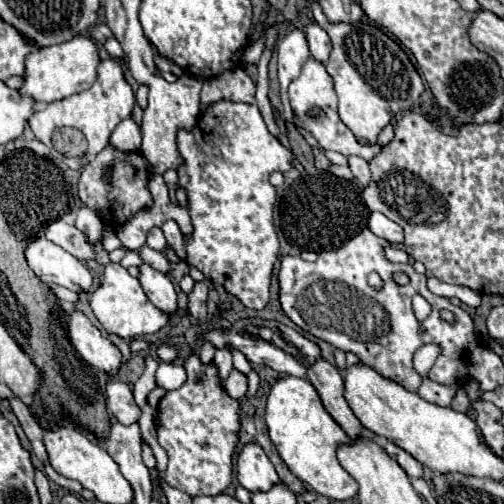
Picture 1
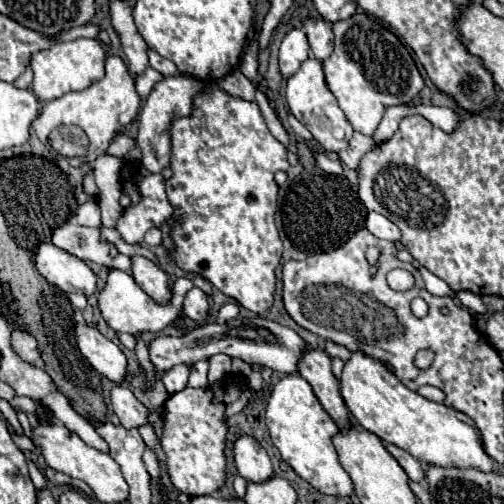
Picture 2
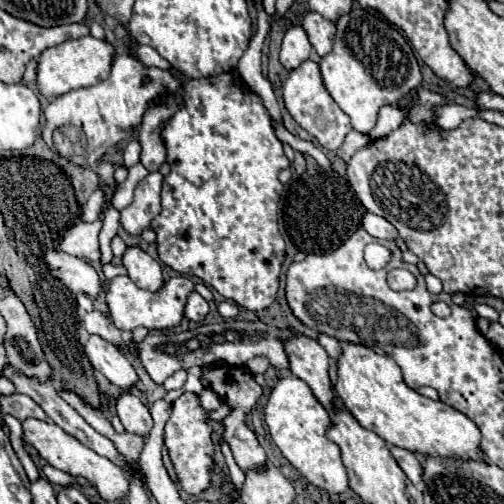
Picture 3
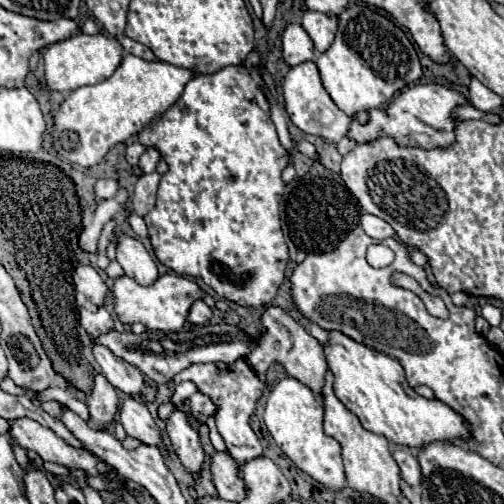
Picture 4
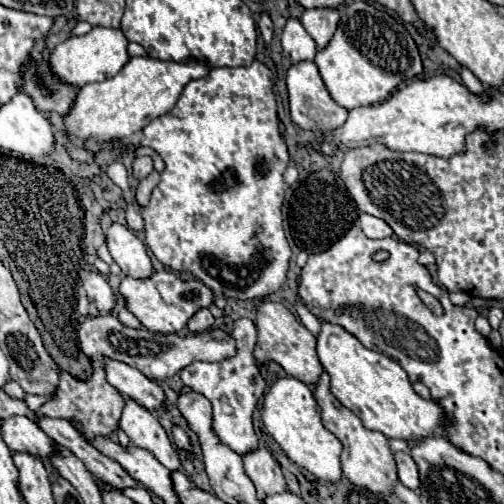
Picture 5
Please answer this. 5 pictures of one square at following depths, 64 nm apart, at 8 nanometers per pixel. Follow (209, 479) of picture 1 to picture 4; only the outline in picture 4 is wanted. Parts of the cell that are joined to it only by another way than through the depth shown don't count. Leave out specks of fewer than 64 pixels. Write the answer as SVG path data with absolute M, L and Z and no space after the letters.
M184 400L182 410L174 412L168 418L166 432L170 436L174 452L180 456L182 464L186 466L186 470L198 472L202 462L204 462L204 452L202 452L202 446L198 442L198 430L188 422L188 416L190 416L188 402Z

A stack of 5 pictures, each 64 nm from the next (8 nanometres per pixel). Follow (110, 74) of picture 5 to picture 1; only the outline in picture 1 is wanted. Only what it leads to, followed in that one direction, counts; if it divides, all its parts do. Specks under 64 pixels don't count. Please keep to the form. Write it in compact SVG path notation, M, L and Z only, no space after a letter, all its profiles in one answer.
M76 36L68 42L38 48L26 56L26 80L20 92L30 94L36 102L54 102L90 88L98 78L98 46L88 36Z

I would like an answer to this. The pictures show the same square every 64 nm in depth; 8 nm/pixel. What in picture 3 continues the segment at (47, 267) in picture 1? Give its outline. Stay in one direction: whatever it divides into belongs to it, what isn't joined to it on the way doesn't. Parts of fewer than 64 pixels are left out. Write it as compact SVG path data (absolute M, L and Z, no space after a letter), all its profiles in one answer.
M48 250L44 254L44 262L52 276L60 278L74 294L86 294L90 300L98 298L102 290L100 278L88 262L58 250Z

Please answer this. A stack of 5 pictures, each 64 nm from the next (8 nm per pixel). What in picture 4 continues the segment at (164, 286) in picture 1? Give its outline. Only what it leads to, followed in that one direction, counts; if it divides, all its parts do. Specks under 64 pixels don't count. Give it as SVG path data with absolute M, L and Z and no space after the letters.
M118 232L114 244L116 244L116 260L128 278L144 286L156 280L158 276L156 264L138 238L128 236L126 232Z

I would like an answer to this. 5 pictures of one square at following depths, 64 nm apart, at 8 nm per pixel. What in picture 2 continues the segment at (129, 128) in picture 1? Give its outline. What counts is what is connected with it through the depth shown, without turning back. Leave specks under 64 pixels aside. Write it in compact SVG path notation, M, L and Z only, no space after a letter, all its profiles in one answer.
M124 131L111 142L107 154L123 158L135 145L136 141L128 135L127 131Z

